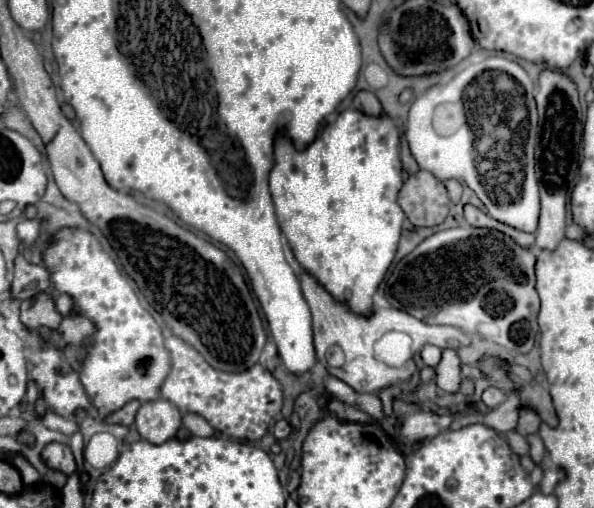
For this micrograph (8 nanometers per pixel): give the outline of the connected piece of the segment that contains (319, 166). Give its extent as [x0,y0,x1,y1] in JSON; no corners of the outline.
[270,109,404,315]

